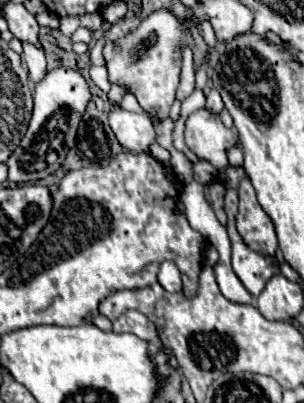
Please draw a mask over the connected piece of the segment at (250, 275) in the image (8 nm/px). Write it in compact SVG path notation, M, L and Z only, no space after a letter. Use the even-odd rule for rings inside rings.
M228 190L224 196L224 210L228 214L228 236L232 242L232 268L244 288L256 298L264 290L266 282L280 272L280 262L276 256L262 256L246 246L236 230L236 206L238 194L236 190Z

